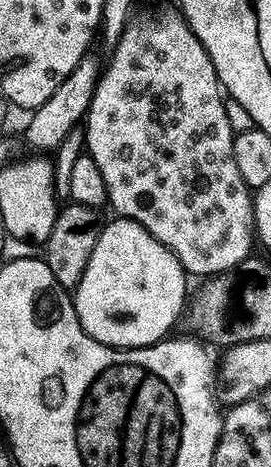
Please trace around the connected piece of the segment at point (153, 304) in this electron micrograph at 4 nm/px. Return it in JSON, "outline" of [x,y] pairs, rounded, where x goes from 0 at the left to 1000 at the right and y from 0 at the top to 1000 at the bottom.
{"outline":[[[424,467],[413,480],[384,478],[328,570],[269,621],[284,681],[343,726],[406,745],[542,745],[605,726],[661,675],[679,675],[697,642],[690,600],[661,555],[535,484]]]}

